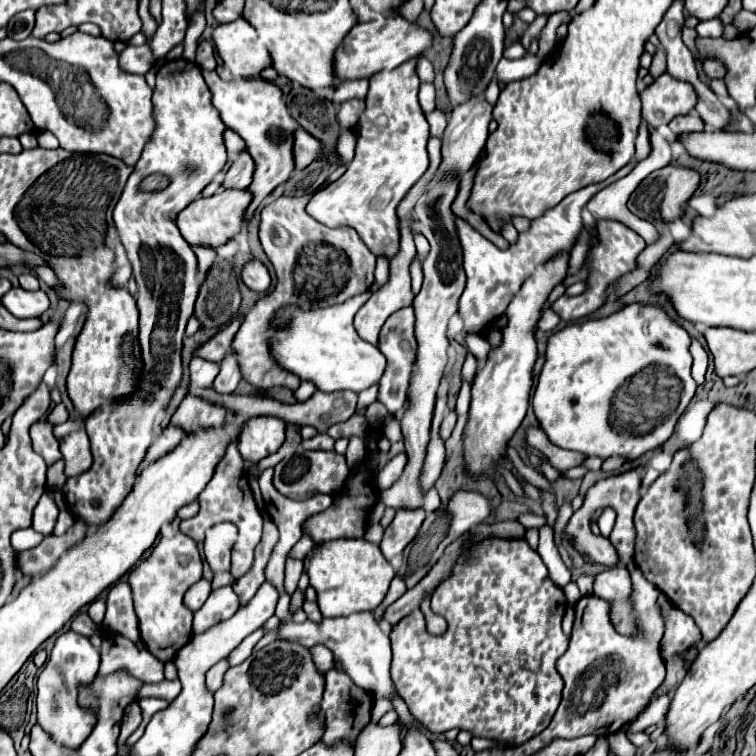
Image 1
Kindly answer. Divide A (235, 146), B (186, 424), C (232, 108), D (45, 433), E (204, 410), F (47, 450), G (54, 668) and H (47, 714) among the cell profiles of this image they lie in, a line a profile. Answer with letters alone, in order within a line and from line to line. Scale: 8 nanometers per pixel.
A
B E
C
D F
G H

